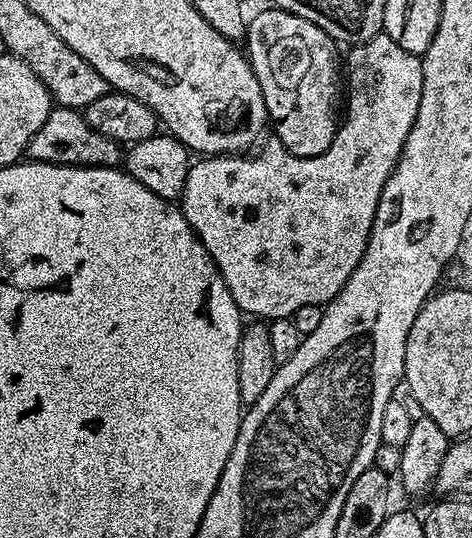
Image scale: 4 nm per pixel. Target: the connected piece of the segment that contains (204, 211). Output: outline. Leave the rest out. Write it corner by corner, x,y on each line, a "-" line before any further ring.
383,34
355,45
349,52
352,53
348,56
348,62
346,58
346,107
343,109
336,137
330,143
329,149
321,156
296,157
284,148
280,140
269,138
259,145
261,148
257,156
252,156
253,154
205,156
193,159
188,165
186,186
178,201
179,210
194,230
196,237
202,242
202,246
206,246
206,250
212,255
212,261
218,266
241,313
248,315
249,312
252,318
259,318
264,322
289,319
298,310
302,310
302,306
314,306
315,304
326,306
342,290
342,286
346,286
350,274
354,274
358,262
362,262
362,254
366,250
370,230
374,226
374,214
378,210
380,195
398,162
402,146
418,118
418,102
422,102
421,57
410,54
410,50
402,50
402,46
394,42
394,38

